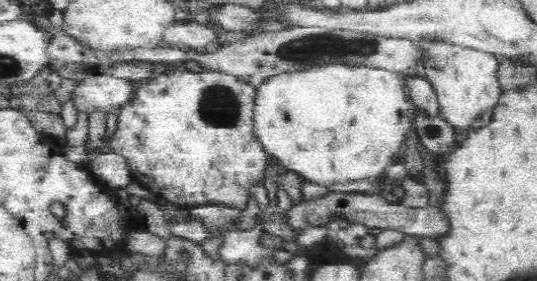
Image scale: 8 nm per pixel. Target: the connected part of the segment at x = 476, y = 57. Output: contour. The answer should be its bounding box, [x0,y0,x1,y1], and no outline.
[413,37,503,135]

